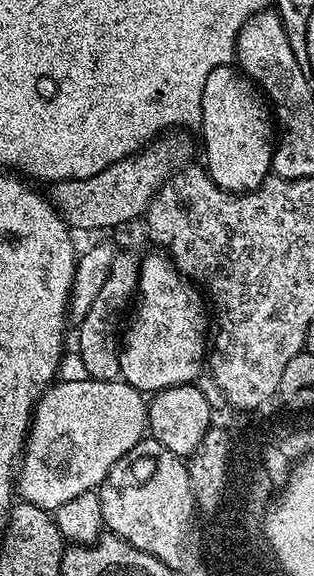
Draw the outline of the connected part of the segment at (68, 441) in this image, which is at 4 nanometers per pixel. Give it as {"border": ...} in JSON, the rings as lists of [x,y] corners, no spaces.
{"border":[[[123,378],[53,383],[36,402],[18,469],[18,496],[25,504],[55,510],[62,502],[96,492],[110,470],[148,432],[145,397]]]}

